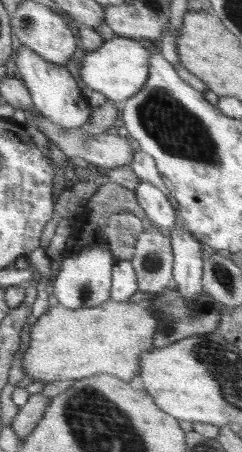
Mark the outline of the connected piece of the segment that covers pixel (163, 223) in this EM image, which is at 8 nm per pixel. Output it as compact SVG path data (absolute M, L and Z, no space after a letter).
M140 181L134 189L138 205L144 210L149 223L164 231L176 225L176 210L166 195L148 181Z

